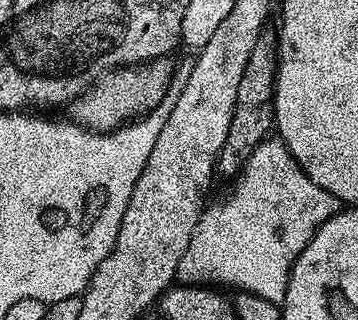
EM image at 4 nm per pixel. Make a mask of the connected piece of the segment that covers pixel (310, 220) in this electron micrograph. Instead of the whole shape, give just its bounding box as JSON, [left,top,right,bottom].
[178,137,341,304]

